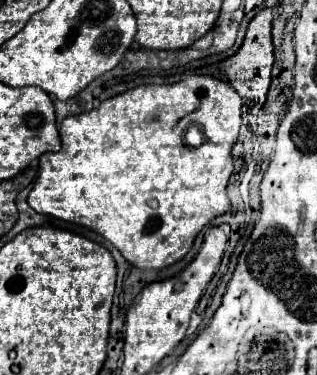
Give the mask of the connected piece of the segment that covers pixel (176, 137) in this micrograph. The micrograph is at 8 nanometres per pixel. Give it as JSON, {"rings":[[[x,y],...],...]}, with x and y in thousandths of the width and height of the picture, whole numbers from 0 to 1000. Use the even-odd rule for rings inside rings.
{"rings":[[[606,200],[606,205],[543,221],[543,227],[442,227],[442,232],[404,237],[379,253],[360,253],[360,259],[322,269],[290,296],[271,296],[252,307],[221,307],[189,328],[196,397],[183,408],[139,408],[126,419],[126,461],[120,461],[107,504],[88,520],[88,547],[132,573],[164,573],[177,584],[265,600],[265,605],[315,621],[391,680],[397,696],[410,696],[435,717],[530,712],[530,707],[555,701],[562,691],[574,691],[599,669],[618,627],[637,616],[644,600],[656,600],[669,584],[681,584],[688,573],[707,573],[726,557],[713,493],[719,493],[719,477],[738,456],[738,424],[732,424],[726,403],[732,403],[732,387],[744,381],[751,349],[757,349],[757,285],[763,285],[757,253],[738,243],[738,232],[726,221],[675,211],[675,205],[650,205],[650,200]],[[599,339],[612,339],[637,355],[637,376],[625,387],[606,387],[587,376],[587,349]]]}

